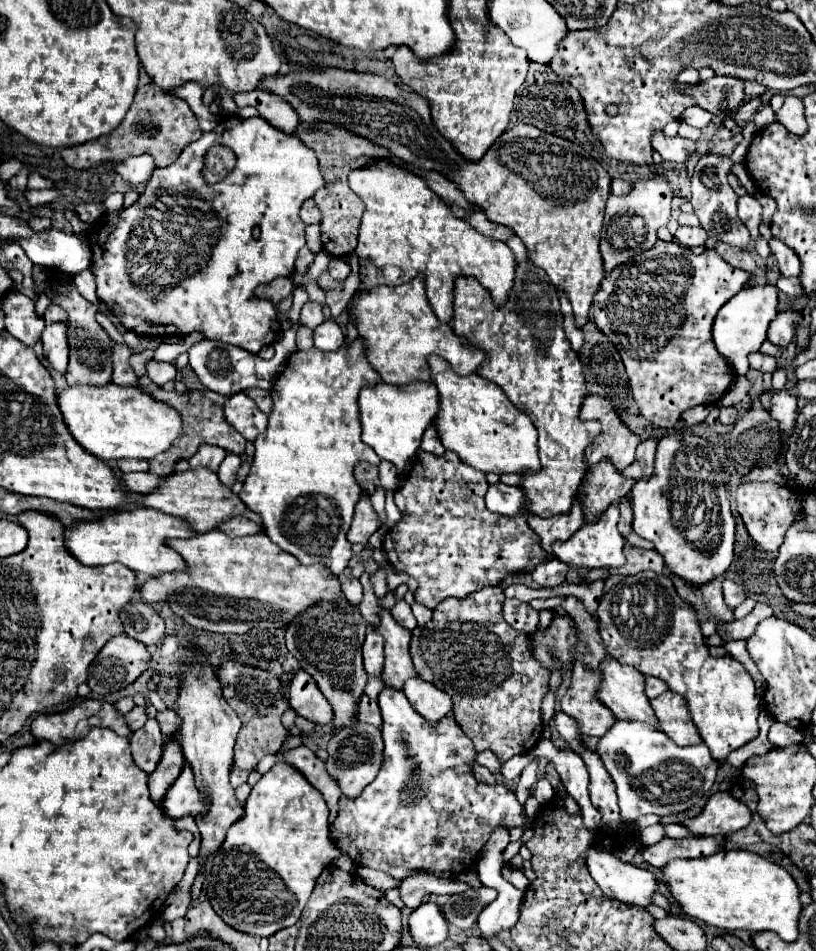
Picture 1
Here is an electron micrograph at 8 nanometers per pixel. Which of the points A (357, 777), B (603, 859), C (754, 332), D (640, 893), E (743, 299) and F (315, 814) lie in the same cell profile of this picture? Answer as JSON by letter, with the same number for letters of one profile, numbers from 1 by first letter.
{"A":1,"B":2,"C":3,"D":2,"E":3,"F":4}

